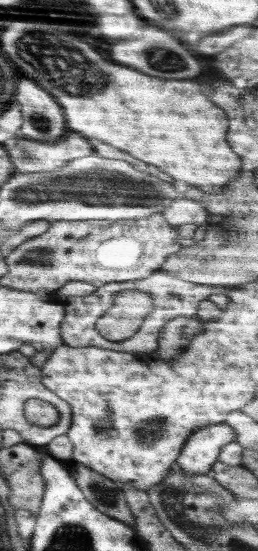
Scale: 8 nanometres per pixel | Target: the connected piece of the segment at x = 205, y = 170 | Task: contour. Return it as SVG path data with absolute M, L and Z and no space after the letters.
M50 32L50 64L16 64L28 78L38 82L50 92L64 108L66 124L70 130L86 136L94 136L100 142L116 146L138 160L158 166L162 172L176 180L184 180L188 187L200 188L204 192L220 192L226 182L238 176L240 156L232 152L226 142L228 118L222 108L214 106L202 92L200 84L192 80L160 80L138 70L112 64L102 60L94 48L80 42L64 32Z

